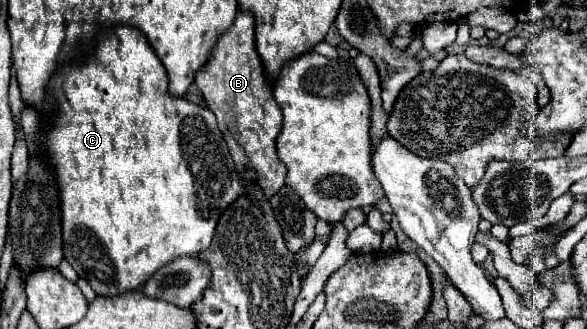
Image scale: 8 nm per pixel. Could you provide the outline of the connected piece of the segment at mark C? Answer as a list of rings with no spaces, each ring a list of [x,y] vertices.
[[[114,26],[112,30],[100,32],[96,38],[96,50],[92,54],[80,58],[80,62],[68,64],[64,68],[64,76],[62,76],[62,72],[52,76],[48,92],[56,94],[58,106],[60,106],[60,112],[54,118],[54,122],[44,124],[36,110],[32,110],[28,106],[22,108],[22,126],[26,132],[28,148],[30,150],[46,148],[46,160],[50,166],[54,166],[54,170],[58,174],[58,188],[60,188],[60,200],[62,200],[64,258],[72,264],[72,268],[78,272],[80,278],[90,282],[90,286],[94,288],[94,292],[98,296],[110,296],[110,298],[142,288],[156,270],[160,270],[162,266],[170,264],[172,260],[176,260],[180,256],[196,256],[196,254],[204,252],[212,242],[212,236],[214,236],[214,230],[216,230],[216,224],[218,224],[218,218],[222,216],[222,212],[236,198],[240,198],[244,194],[240,174],[236,172],[236,166],[234,166],[228,146],[222,138],[222,132],[216,126],[216,118],[214,118],[212,110],[194,106],[184,98],[174,98],[168,94],[166,70],[164,70],[162,62],[158,60],[158,56],[154,54],[154,50],[146,42],[148,40],[138,30],[130,30],[130,26]]]

